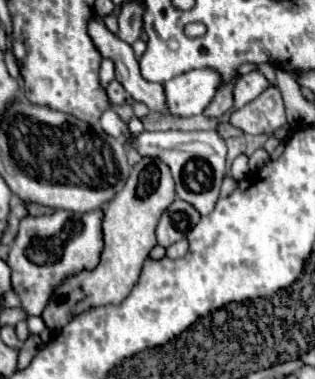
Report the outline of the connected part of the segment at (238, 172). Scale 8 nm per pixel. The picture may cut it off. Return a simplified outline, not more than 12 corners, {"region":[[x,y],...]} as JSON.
{"region":[[238,156],[231,166],[232,177],[242,180],[250,173],[248,157]]}

